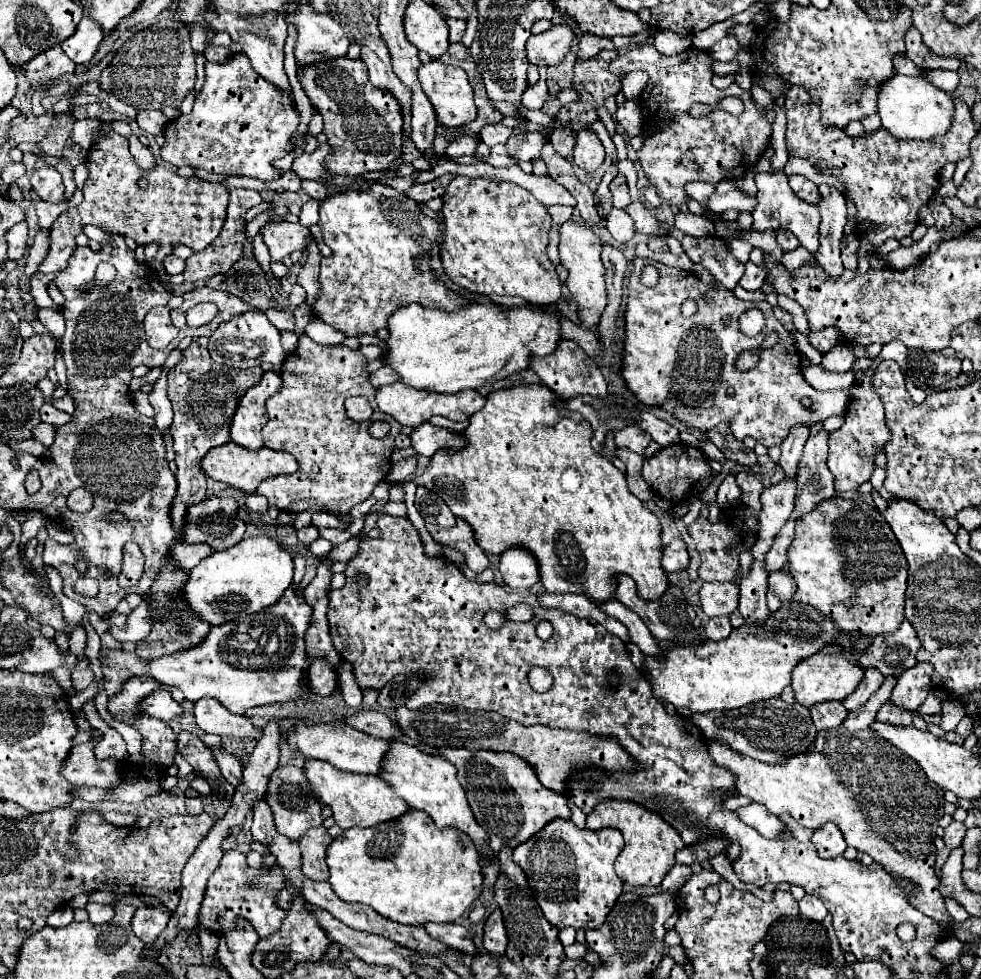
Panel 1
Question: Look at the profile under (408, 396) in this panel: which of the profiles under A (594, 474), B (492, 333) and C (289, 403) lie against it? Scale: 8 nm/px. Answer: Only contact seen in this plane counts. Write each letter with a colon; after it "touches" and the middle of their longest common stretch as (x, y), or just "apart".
A: touches (480, 408)
B: touches (434, 391)
C: touches (384, 412)

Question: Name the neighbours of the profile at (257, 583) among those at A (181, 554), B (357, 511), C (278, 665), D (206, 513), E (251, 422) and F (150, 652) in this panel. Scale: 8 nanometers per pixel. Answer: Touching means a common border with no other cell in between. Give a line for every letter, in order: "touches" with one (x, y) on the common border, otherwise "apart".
A: touches (200, 561)
B: apart
C: touches (254, 612)
D: touches (230, 546)
E: apart
F: touches (188, 606)

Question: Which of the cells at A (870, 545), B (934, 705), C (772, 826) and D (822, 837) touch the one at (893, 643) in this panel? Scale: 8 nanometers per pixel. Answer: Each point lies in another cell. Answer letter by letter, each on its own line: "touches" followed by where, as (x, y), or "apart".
A: touches (889, 632)
B: apart
C: apart
D: apart

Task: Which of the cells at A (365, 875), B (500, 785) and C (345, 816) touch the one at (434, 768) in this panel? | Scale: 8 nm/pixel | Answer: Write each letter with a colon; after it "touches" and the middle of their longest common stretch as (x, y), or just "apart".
A: touches (448, 826)
B: touches (468, 802)
C: touches (392, 790)

